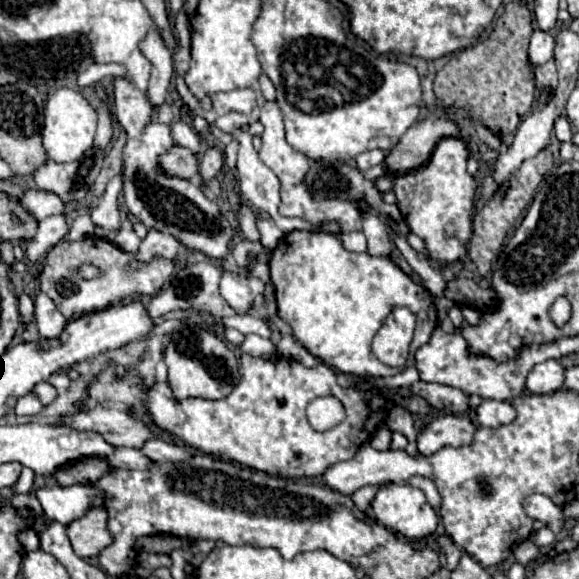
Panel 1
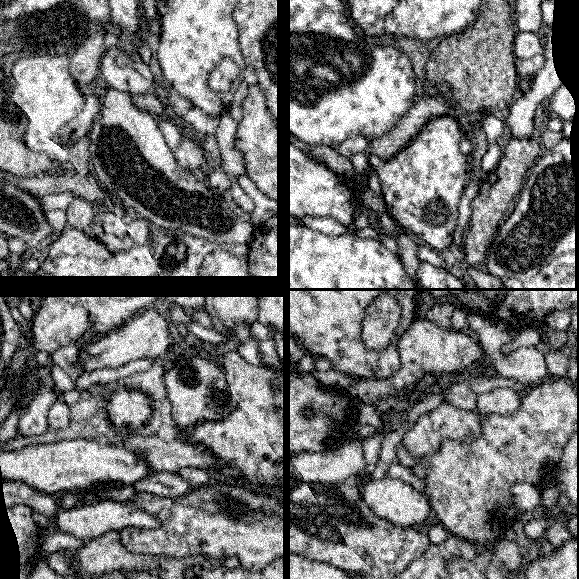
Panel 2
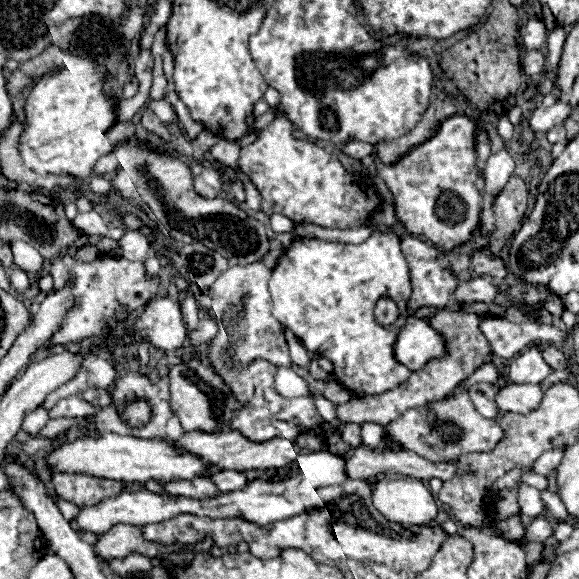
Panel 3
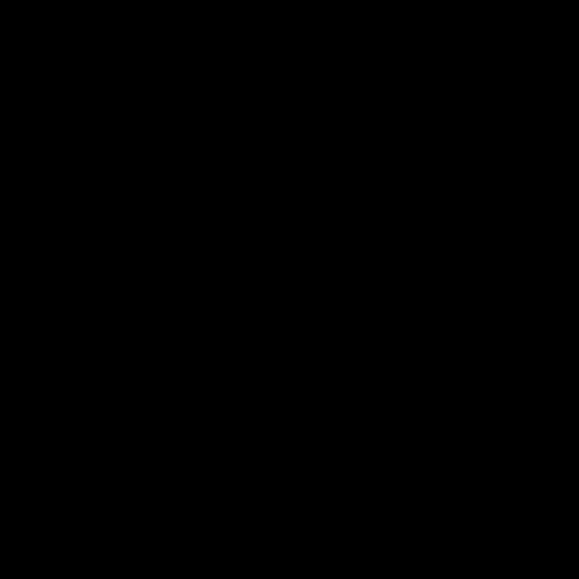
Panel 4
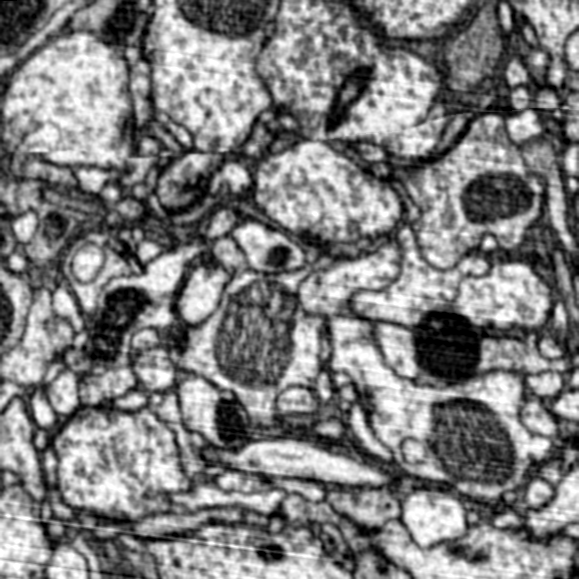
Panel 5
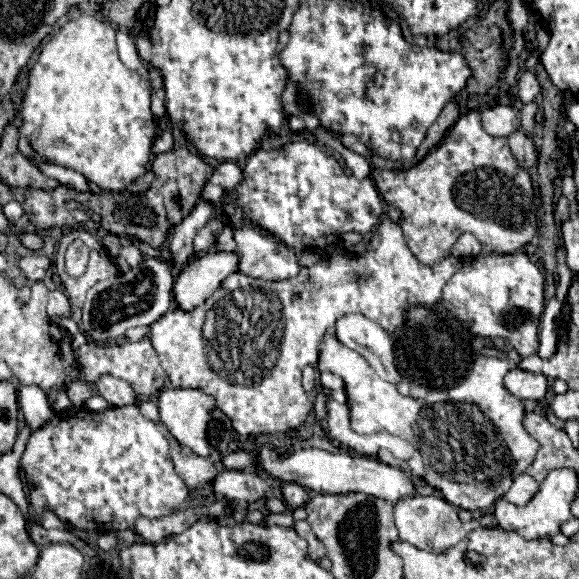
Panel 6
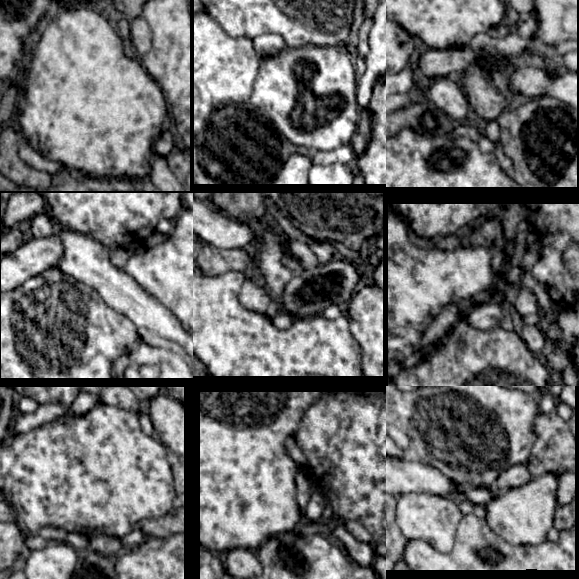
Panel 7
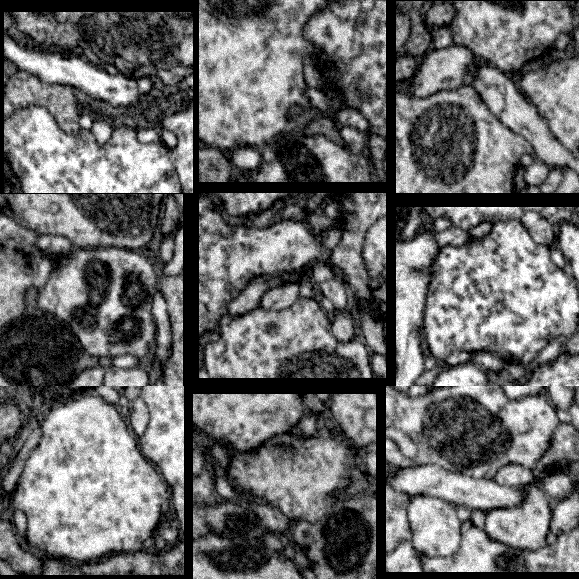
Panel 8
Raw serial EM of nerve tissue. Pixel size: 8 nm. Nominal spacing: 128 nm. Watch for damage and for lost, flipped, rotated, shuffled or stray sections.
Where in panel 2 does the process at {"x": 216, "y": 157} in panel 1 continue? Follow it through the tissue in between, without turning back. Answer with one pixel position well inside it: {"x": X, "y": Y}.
{"x": 190, "y": 156}

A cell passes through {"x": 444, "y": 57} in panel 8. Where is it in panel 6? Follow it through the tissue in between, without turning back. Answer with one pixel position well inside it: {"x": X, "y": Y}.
{"x": 202, "y": 277}

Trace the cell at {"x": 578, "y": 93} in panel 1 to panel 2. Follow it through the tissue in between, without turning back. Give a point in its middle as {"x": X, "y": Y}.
{"x": 565, "y": 103}

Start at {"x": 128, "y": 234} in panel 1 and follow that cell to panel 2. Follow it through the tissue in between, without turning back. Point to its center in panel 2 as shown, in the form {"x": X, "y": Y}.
{"x": 115, "y": 243}

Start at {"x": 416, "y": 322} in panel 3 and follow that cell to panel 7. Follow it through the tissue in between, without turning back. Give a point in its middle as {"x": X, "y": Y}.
{"x": 83, "y": 259}

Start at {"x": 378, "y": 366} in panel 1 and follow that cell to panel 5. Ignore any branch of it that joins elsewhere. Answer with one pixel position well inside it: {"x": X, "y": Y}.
{"x": 474, "y": 437}

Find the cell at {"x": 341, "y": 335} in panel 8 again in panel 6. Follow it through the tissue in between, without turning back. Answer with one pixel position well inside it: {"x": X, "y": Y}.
{"x": 528, "y": 114}

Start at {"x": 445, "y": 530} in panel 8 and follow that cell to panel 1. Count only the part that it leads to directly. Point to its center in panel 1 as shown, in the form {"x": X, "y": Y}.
{"x": 404, "y": 509}

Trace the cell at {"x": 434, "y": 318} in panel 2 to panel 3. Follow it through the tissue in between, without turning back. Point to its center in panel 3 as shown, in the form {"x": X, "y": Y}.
{"x": 468, "y": 347}

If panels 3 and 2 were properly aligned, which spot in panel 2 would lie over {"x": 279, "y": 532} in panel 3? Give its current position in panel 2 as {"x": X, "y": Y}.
{"x": 277, "y": 541}

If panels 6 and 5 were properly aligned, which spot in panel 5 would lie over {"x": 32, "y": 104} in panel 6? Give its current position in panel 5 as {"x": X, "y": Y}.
{"x": 17, "y": 105}

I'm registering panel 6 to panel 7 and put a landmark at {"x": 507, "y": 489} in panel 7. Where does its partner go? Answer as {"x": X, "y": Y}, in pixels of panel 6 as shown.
{"x": 512, "y": 499}

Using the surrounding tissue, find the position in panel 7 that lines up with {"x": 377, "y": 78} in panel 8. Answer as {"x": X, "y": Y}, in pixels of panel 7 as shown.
{"x": 378, "y": 482}

